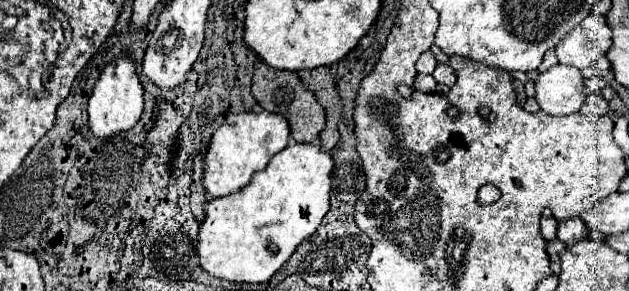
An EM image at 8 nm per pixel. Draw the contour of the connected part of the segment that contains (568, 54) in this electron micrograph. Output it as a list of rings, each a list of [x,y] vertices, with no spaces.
[[[587,16],[557,46],[555,54],[561,64],[587,68],[611,48],[611,28],[605,18]]]

